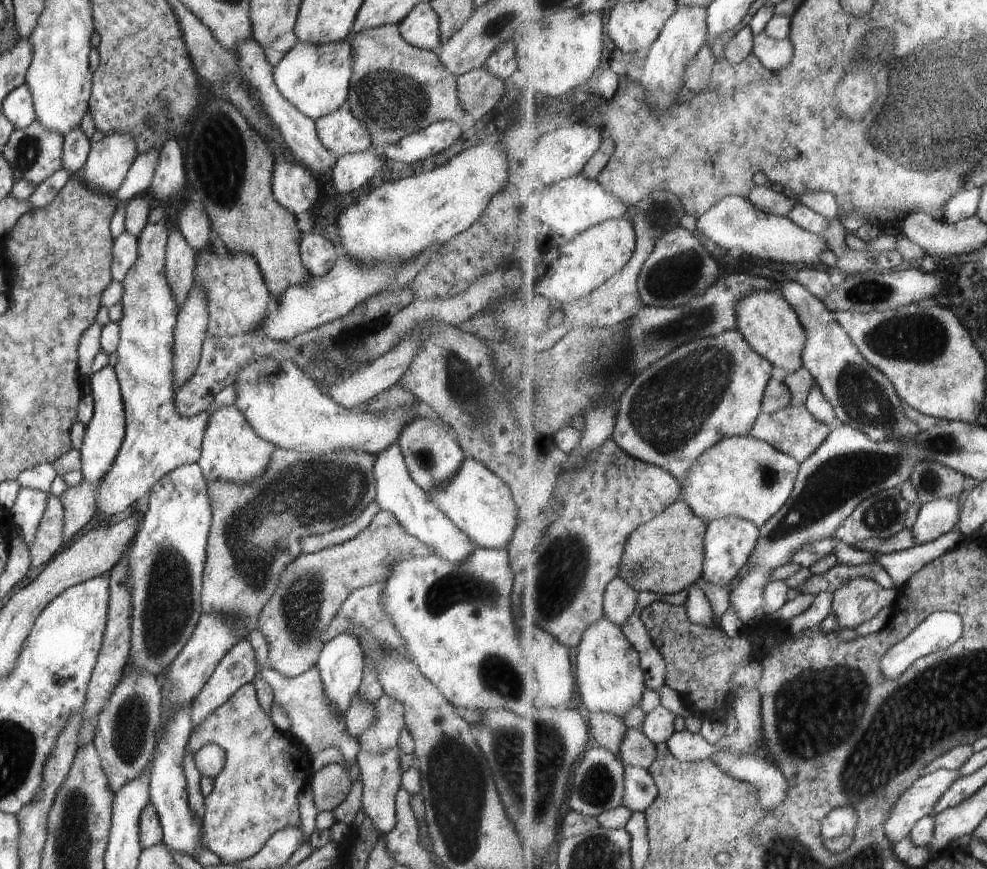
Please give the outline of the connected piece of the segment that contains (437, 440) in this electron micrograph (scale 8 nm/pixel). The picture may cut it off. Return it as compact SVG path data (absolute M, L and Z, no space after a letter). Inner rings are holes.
M416 418L408 423L397 441L412 481L426 494L450 483L458 473L466 454L447 428L428 418Z

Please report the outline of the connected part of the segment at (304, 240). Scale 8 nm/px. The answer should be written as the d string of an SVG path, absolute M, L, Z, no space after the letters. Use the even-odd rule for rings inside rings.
M303 234L300 242L302 265L312 277L325 276L336 265L340 250L318 234Z

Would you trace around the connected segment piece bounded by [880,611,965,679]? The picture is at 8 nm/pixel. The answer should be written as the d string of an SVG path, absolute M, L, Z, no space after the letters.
M938 611L934 612L930 618L926 618L908 638L904 638L902 642L898 642L882 660L882 668L884 668L884 676L886 678L895 679L905 670L908 670L910 665L913 665L917 660L924 656L935 654L940 650L945 650L954 646L963 636L965 626L963 618L953 611Z

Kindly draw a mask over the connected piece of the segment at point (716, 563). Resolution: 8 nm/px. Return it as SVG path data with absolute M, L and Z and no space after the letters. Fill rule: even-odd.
M736 516L714 520L708 526L704 578L714 585L732 588L757 551L761 529L753 521Z

